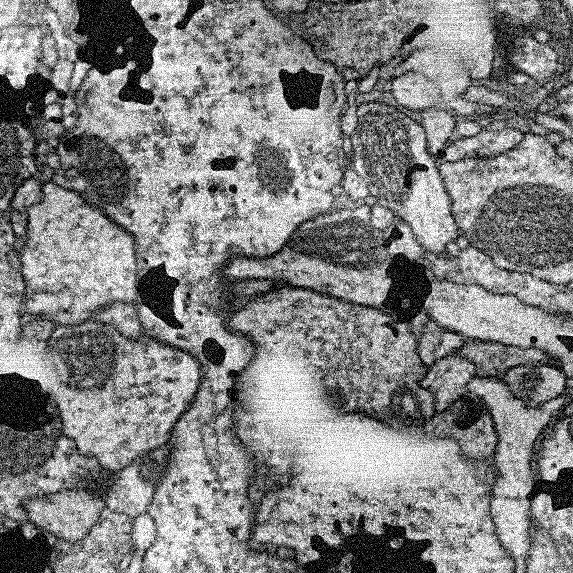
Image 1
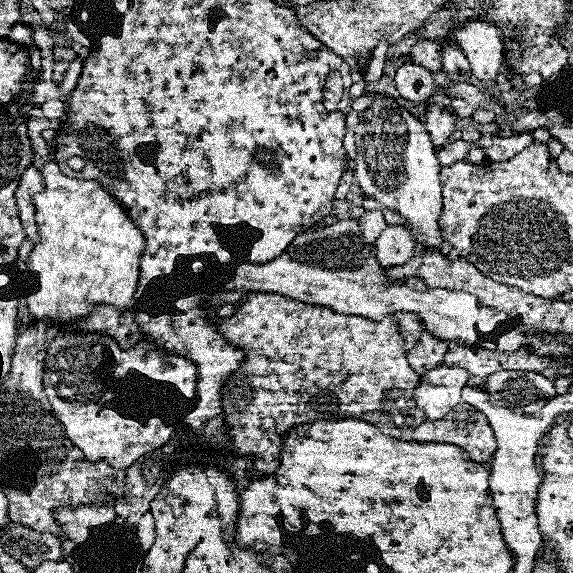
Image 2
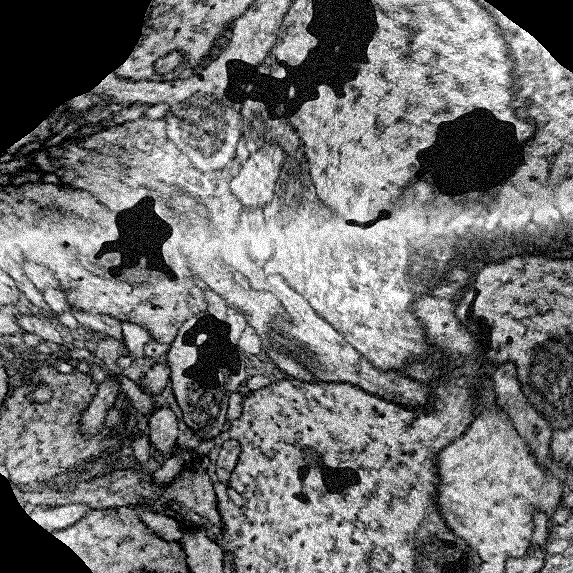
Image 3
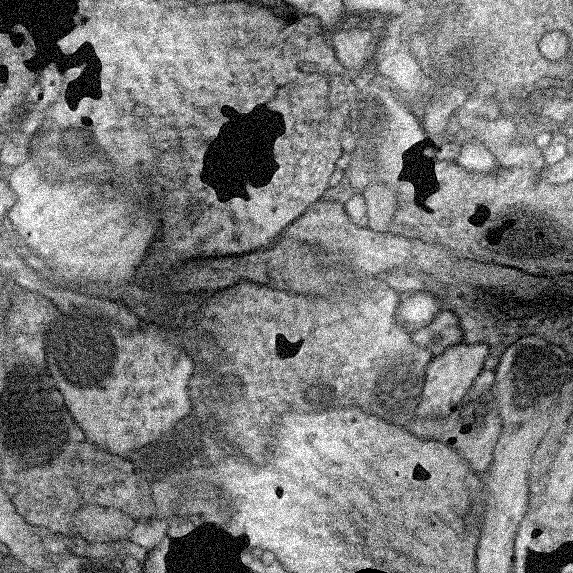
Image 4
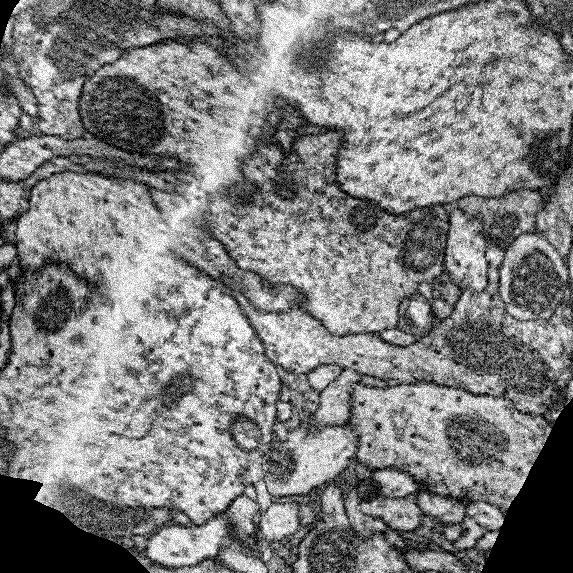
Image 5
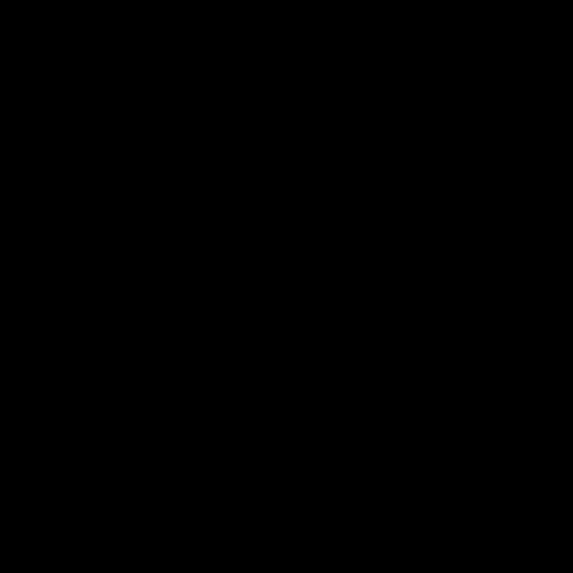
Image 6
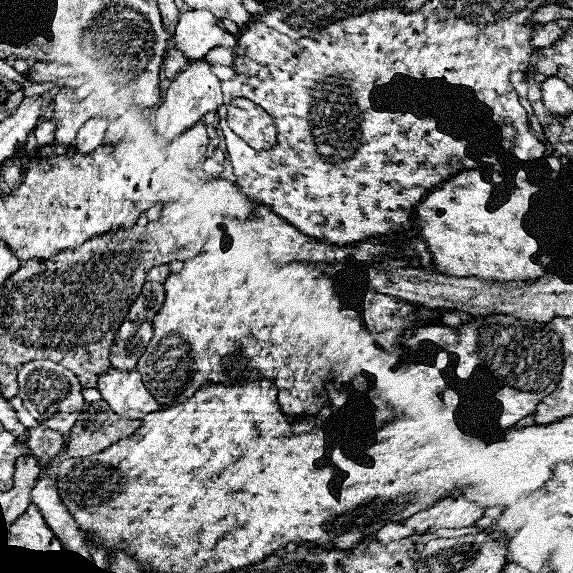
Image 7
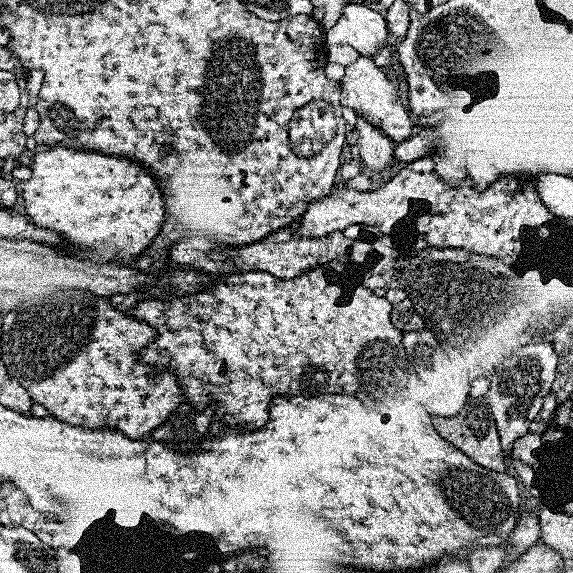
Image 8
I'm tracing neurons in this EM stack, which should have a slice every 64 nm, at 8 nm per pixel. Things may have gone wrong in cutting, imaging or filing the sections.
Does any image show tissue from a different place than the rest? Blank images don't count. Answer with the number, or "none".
none

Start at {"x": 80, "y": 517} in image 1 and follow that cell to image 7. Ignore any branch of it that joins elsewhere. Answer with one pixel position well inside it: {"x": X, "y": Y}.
{"x": 451, "y": 512}

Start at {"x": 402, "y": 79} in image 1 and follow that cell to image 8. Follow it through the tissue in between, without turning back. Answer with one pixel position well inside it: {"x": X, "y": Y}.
{"x": 360, "y": 25}

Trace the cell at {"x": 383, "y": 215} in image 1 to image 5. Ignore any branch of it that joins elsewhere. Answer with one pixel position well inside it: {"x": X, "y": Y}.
{"x": 318, "y": 379}

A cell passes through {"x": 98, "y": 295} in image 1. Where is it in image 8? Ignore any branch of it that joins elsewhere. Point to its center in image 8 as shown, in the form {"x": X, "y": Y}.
{"x": 109, "y": 206}

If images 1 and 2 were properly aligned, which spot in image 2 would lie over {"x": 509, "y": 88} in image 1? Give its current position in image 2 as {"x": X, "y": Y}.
{"x": 515, "y": 88}

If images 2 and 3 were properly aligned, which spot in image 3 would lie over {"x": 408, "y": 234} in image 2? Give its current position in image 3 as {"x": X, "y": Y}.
{"x": 224, "y": 313}

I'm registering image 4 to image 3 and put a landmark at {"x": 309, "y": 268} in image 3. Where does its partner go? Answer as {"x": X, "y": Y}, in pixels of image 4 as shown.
{"x": 344, "y": 334}

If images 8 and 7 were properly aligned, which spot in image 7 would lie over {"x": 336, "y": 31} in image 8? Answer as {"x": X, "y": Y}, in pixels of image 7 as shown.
{"x": 225, "y": 34}

